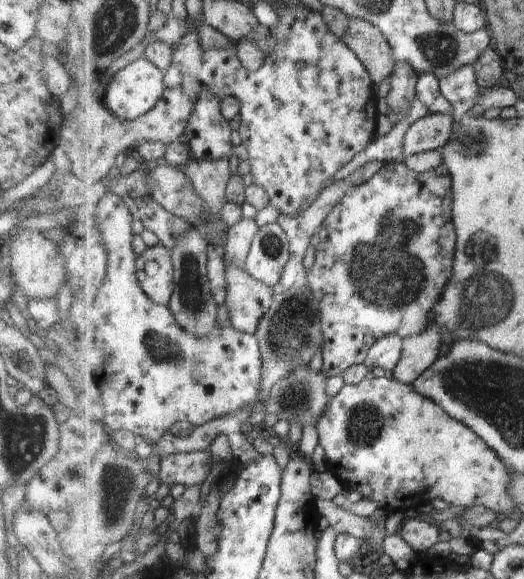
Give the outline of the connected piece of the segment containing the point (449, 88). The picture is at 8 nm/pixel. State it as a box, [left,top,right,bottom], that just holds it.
[440,65,480,122]

